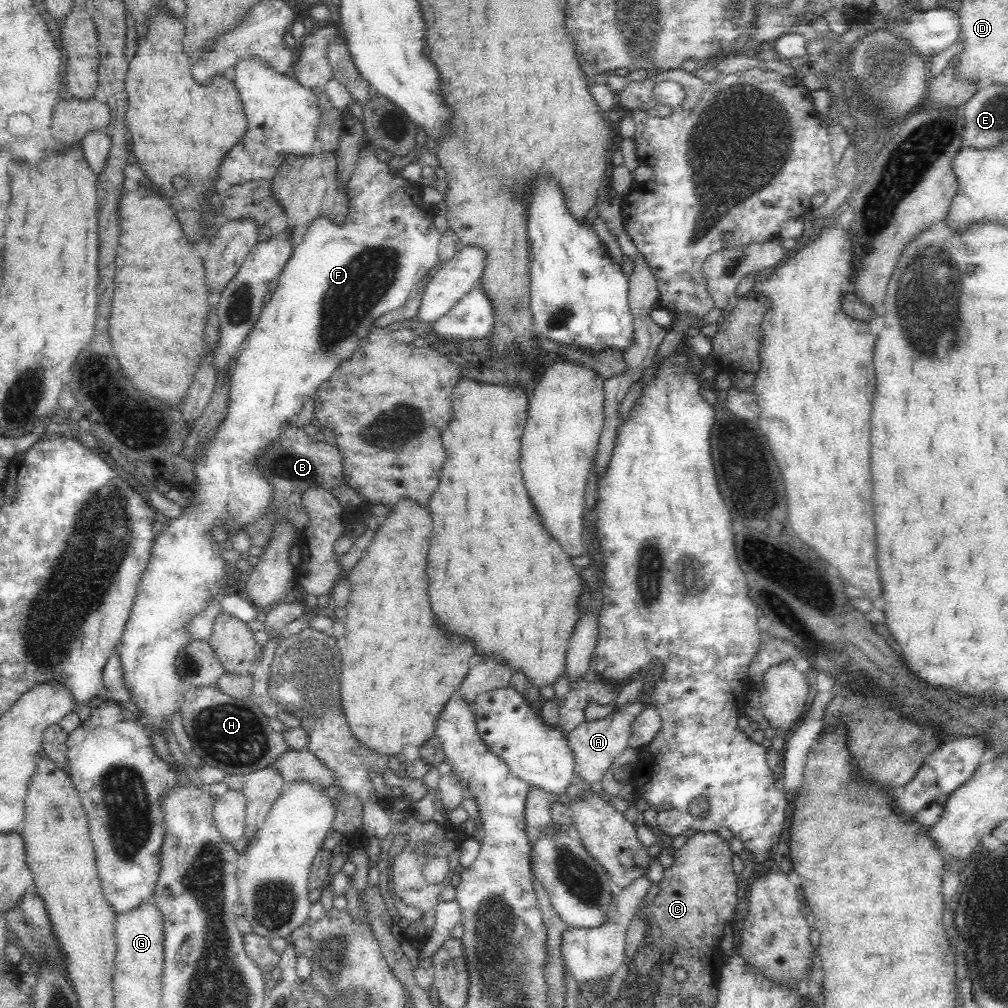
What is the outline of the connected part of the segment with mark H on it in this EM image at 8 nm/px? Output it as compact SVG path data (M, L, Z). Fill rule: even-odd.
M215 685L188 689L184 693L184 708L180 713L193 752L202 762L219 768L226 774L246 776L266 767L283 752L288 751L284 738L268 726L269 719L258 704L250 699L235 700L223 694Z

